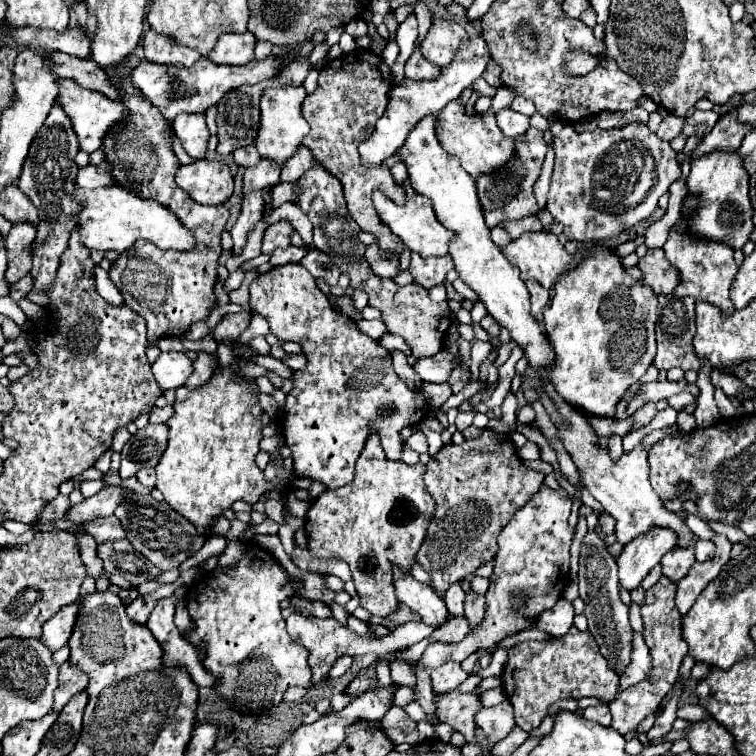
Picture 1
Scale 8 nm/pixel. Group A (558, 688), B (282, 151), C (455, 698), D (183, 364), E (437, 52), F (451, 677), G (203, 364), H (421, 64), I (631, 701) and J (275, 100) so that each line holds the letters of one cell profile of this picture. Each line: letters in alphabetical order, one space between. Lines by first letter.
A
B J
C
D
E
F
G
H
I

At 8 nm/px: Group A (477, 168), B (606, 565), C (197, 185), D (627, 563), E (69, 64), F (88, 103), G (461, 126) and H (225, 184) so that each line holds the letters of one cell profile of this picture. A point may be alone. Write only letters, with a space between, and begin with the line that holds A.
A G
B
C H
D
E
F

